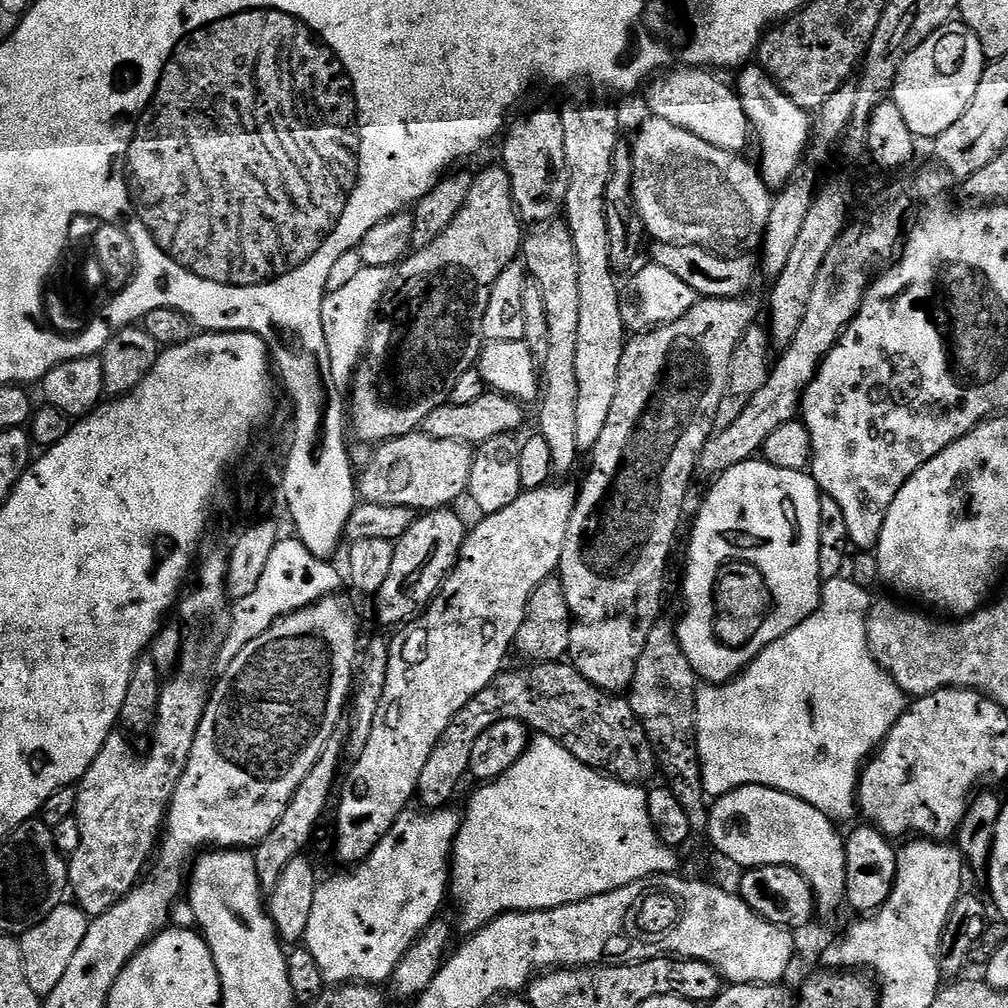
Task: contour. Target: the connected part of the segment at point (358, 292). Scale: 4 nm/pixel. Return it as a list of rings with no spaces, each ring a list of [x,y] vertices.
[[[360,268],[346,285],[336,291],[329,291],[323,300],[322,330],[326,339],[326,350],[330,355],[330,374],[334,386],[345,393],[352,384],[356,368],[360,364],[368,336],[375,321],[382,297],[392,281],[392,268]]]

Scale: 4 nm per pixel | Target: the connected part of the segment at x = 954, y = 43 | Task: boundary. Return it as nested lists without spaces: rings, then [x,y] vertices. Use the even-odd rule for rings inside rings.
[[[949,22],[934,30],[922,46],[904,59],[890,96],[898,110],[902,110],[902,118],[906,118],[906,126],[910,126],[913,136],[937,136],[962,118],[962,110],[970,106],[970,98],[978,90],[985,63],[982,42],[978,42],[963,22]]]

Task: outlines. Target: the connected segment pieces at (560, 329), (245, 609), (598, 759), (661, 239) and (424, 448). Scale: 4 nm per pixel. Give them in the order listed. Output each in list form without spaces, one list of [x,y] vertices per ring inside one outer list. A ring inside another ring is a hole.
[[[559,219],[547,220],[545,224],[531,225],[530,231],[522,241],[522,263],[527,275],[536,281],[542,290],[542,302],[546,302],[546,322],[550,329],[550,350],[542,361],[542,395],[540,404],[540,428],[538,434],[546,438],[550,445],[552,471],[557,477],[564,478],[576,464],[576,459],[582,456],[578,446],[577,416],[575,404],[578,403],[578,369],[574,367],[578,358],[578,258],[574,254],[574,238],[567,223]]]
[[[286,536],[278,540],[269,561],[266,562],[265,573],[258,581],[257,589],[233,603],[231,624],[219,648],[217,667],[222,670],[228,668],[230,662],[242,652],[246,643],[258,638],[276,620],[337,593],[342,582],[344,583],[344,578],[341,571],[339,574],[331,564],[331,561],[310,554],[305,544],[297,537]]]
[[[544,662],[539,666],[524,667],[528,668],[520,668],[517,672],[501,671],[500,675],[488,683],[486,690],[478,690],[478,694],[474,694],[474,698],[470,698],[470,702],[466,702],[466,706],[462,706],[454,718],[450,718],[450,726],[442,730],[442,738],[438,738],[434,750],[430,750],[430,759],[418,778],[416,796],[424,803],[421,805],[425,809],[446,808],[453,803],[452,799],[460,788],[460,779],[469,775],[470,753],[474,750],[474,742],[500,720],[518,720],[533,733],[558,740],[562,746],[566,746],[566,750],[570,750],[570,754],[574,754],[574,758],[578,758],[578,762],[603,770],[624,784],[643,785],[644,780],[657,775],[658,765],[652,743],[628,699],[616,694],[609,695],[596,688],[571,662]]]
[[[648,118],[648,121],[640,128],[636,140],[631,141],[632,145],[632,203],[636,213],[642,218],[644,223],[644,231],[653,241],[661,244],[693,244],[699,248],[705,248],[708,252],[714,252],[718,256],[731,256],[733,258],[745,254],[752,254],[761,247],[766,222],[770,222],[770,210],[772,209],[773,195],[767,184],[764,183],[763,177],[760,175],[757,165],[752,164],[748,160],[743,160],[743,155],[727,152],[726,150],[718,150],[718,146],[710,146],[710,142],[702,142],[702,138],[698,138],[694,134],[690,134],[690,130],[682,130],[678,126],[674,126],[674,122],[666,122],[655,118]]]
[[[420,430],[385,440],[359,473],[359,499],[365,504],[406,506],[413,510],[448,508],[467,493],[473,455],[469,445],[426,436]]]

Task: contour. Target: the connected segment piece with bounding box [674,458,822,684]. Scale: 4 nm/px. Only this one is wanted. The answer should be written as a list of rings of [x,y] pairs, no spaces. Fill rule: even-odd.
[[[753,458],[721,472],[711,483],[712,489],[701,502],[696,521],[692,524],[688,561],[684,564],[684,613],[680,621],[675,621],[674,627],[678,642],[697,677],[709,684],[725,684],[727,680],[740,675],[756,655],[770,646],[770,642],[778,642],[782,634],[790,634],[790,630],[801,624],[820,604],[822,577],[818,566],[818,506],[822,492],[807,471],[775,468],[763,458]],[[724,556],[748,556],[748,560],[756,560],[756,564],[762,565],[764,572],[768,572],[768,580],[772,580],[772,592],[776,592],[776,612],[772,612],[772,620],[764,624],[752,648],[745,652],[728,652],[728,648],[719,648],[716,640],[712,640],[712,631],[706,627],[706,589],[708,584],[712,584],[712,572],[716,572],[716,564],[720,564]]]

